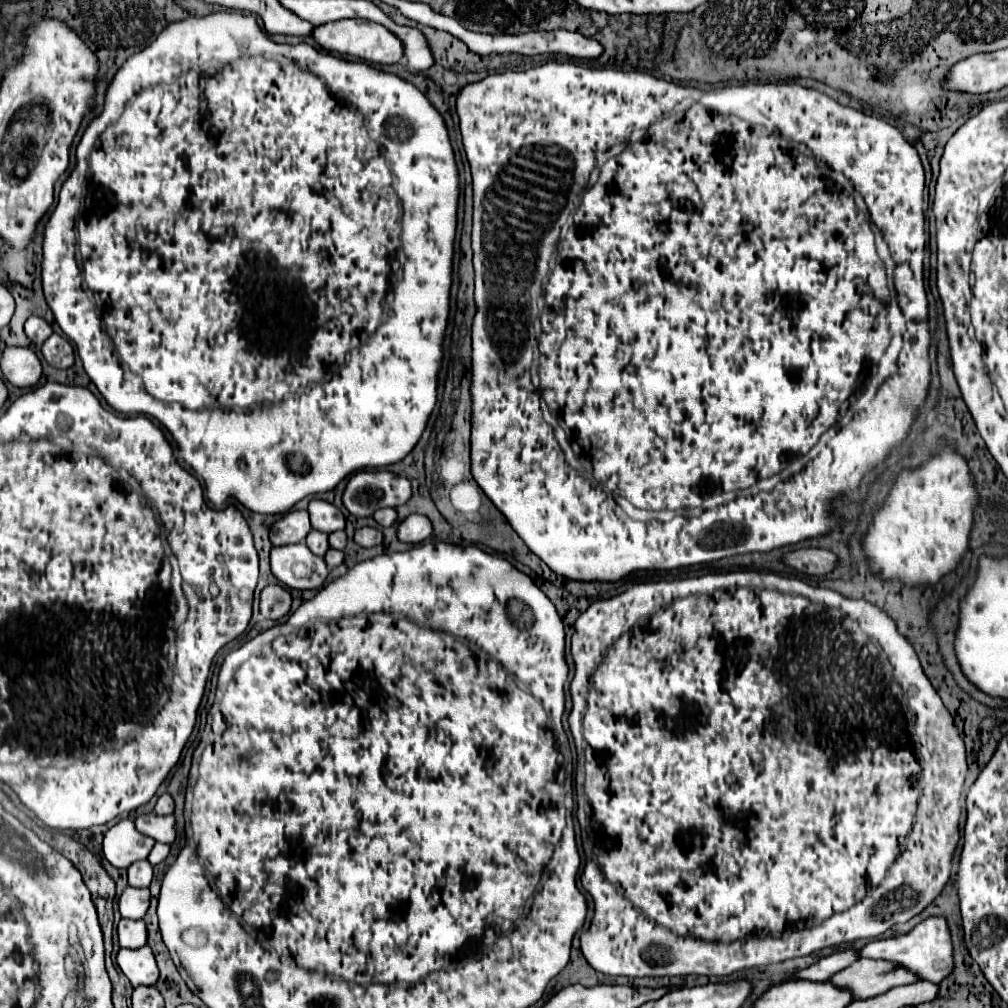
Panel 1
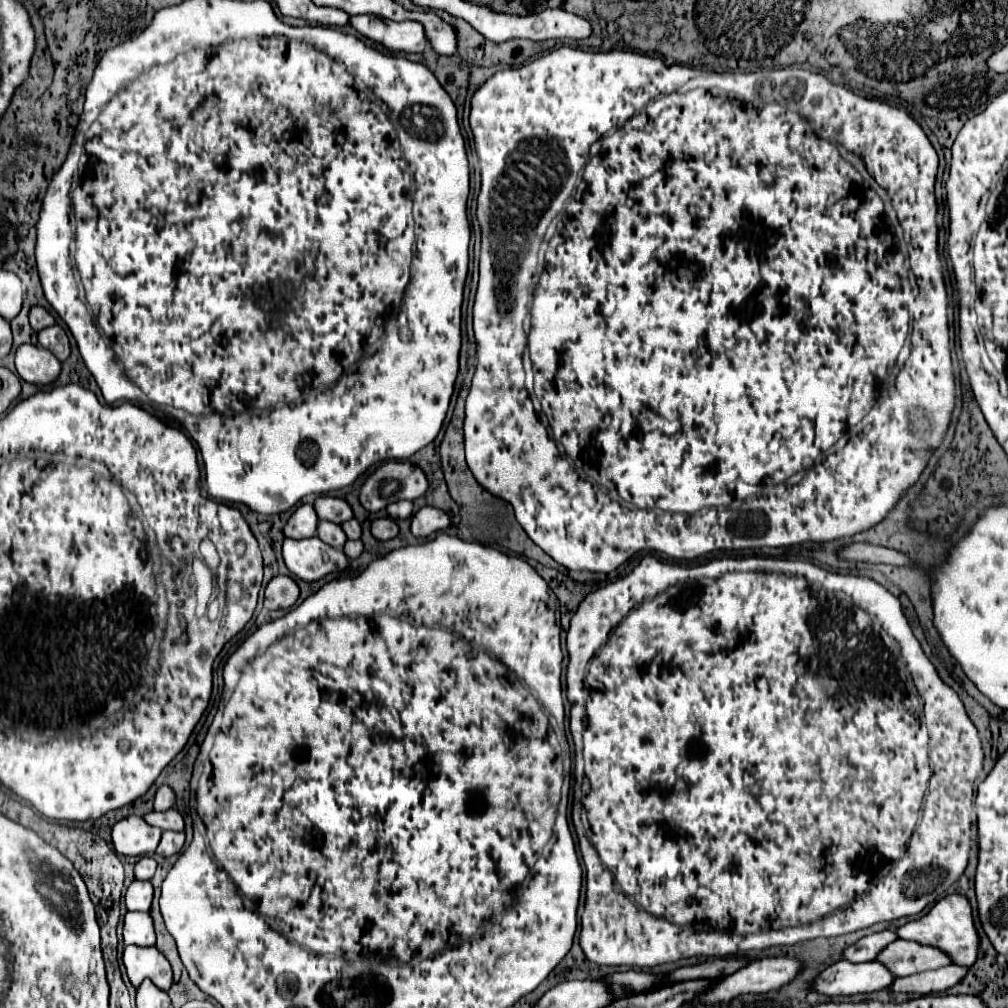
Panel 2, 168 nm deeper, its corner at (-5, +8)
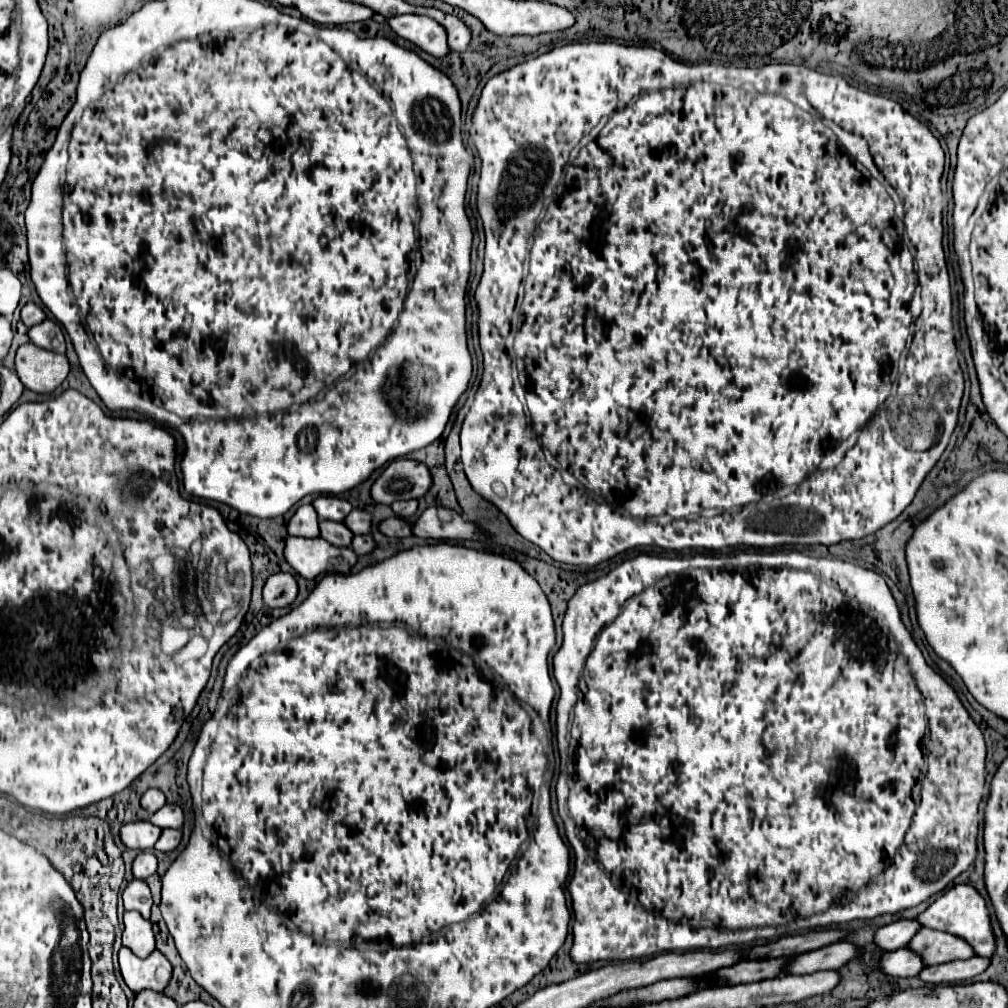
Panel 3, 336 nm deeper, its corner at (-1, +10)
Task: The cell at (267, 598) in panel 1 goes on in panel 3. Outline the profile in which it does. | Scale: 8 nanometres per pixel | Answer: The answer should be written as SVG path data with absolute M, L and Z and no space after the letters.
M279 572L267 578L263 586L263 602L269 608L289 606L297 596L297 582L291 574Z

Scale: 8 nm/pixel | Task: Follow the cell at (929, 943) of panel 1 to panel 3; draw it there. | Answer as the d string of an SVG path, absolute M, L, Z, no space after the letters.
M971 884L951 886L925 912L921 912L915 920L923 928L933 928L939 932L949 932L953 936L961 936L961 940L967 940L971 944L971 948L975 950L975 956L989 958L995 950L995 938L991 932L991 920L989 920L987 904Z

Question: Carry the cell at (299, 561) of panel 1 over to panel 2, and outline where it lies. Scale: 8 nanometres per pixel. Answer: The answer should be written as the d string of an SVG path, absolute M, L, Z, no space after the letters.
M317 536L305 540L285 538L283 560L287 568L305 582L315 582L331 572L341 572L349 566L349 558L335 548L329 548Z

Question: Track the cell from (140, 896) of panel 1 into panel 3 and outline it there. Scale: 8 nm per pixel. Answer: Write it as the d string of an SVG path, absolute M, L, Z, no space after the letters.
M133 880L127 884L127 888L123 890L123 904L125 904L125 910L137 910L141 912L143 918L149 918L153 900L145 880Z

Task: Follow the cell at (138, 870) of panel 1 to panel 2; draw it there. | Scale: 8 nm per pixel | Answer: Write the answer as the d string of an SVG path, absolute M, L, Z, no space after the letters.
M143 856L137 864L135 864L135 878L137 880L151 880L153 874L155 874L155 868L157 868L157 862L149 856Z

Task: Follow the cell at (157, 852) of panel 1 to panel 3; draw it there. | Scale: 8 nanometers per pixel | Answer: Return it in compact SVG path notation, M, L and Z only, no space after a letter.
M163 830L161 838L155 844L155 850L159 852L171 852L179 846L181 842L181 830Z

